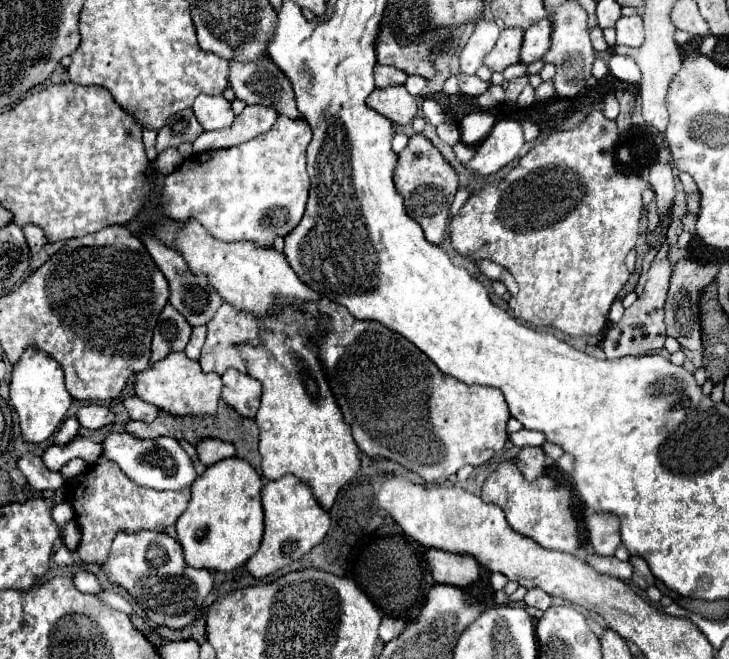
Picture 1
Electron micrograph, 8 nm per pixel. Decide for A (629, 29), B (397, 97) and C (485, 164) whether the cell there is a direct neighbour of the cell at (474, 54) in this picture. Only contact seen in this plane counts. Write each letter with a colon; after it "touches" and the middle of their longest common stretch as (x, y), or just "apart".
A: apart
B: apart
C: apart

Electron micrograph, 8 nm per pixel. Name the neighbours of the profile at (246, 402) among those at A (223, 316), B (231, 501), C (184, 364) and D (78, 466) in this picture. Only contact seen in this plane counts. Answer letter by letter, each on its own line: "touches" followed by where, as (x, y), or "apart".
A: touches (235, 369)
B: apart
C: touches (222, 387)
D: apart

